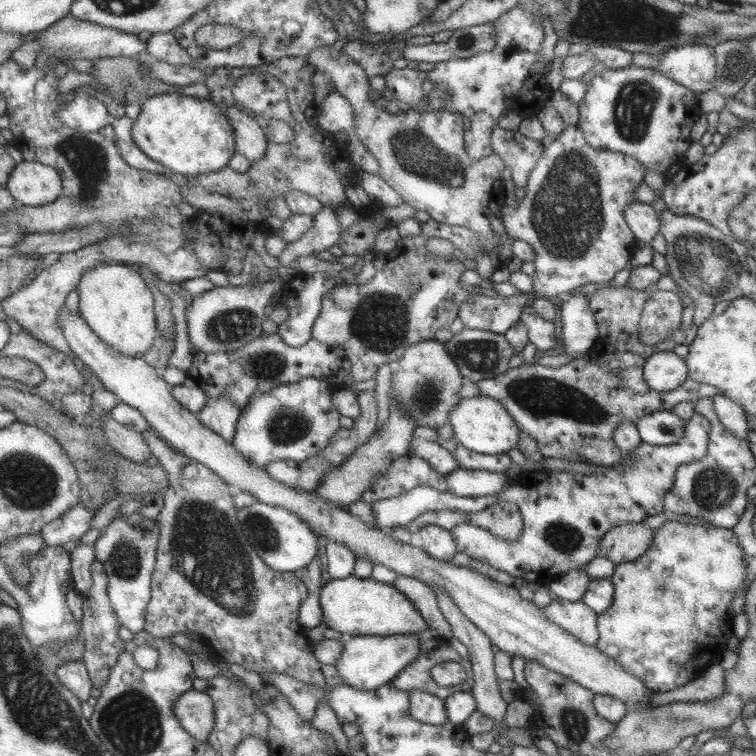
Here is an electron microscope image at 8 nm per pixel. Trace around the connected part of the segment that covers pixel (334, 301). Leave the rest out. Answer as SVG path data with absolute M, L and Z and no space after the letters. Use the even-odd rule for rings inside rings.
M494 217L490 222L496 239L493 250L482 246L484 240L478 232L442 224L431 218L421 225L420 235L400 237L390 252L375 252L373 264L377 274L367 283L362 282L362 286L359 284L358 292L346 292L346 283L338 282L328 294L324 294L312 337L318 342L342 346L345 350L352 366L349 387L376 378L380 364L398 360L406 348L435 338L436 332L452 326L458 316L458 306L479 294L459 284L460 277L467 270L462 258L476 263L475 271L482 279L507 268L513 257L514 239L507 233L501 217ZM439 238L451 242L453 253L445 255L428 250L428 241Z

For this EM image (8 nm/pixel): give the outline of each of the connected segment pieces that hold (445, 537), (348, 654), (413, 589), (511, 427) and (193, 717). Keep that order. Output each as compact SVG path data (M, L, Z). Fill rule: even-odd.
M426 524L426 526L420 527L419 533L423 540L421 547L432 558L450 561L458 552L451 530L435 524Z
M413 635L349 636L343 641L342 655L335 670L344 685L357 690L376 690L394 681L406 666L419 656L422 640Z
M398 576L394 585L398 591L403 595L406 595L406 597L413 603L413 606L415 606L415 608L422 614L422 617L429 625L429 631L432 633L433 637L436 638L436 636L439 636L440 638L444 638L444 641L448 641L453 637L452 628L450 627L449 622L444 619L444 616L438 607L437 595L430 586L414 577L404 576Z
M478 395L475 397L461 397L458 405L450 412L450 424L454 428L454 438L467 449L480 454L502 454L518 448L520 428L495 398Z
M190 690L174 702L174 715L182 728L198 741L208 742L214 728L214 701L207 692Z

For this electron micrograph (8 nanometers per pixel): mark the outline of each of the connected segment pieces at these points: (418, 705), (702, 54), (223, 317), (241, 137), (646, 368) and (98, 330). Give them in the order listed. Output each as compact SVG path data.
M422 690L409 693L410 716L426 724L441 725L448 720L445 699Z
M684 45L660 54L656 70L697 93L712 90L717 84L717 60L713 47Z
M272 284L214 287L195 297L186 308L188 339L194 350L206 354L230 352L259 337L274 294Z
M222 104L226 116L234 128L236 151L251 164L260 161L268 151L270 142L264 137L262 128L251 113L238 106Z
M674 351L652 354L645 359L642 369L643 378L650 389L658 392L674 390L688 379L686 361Z
M102 264L82 274L76 288L79 310L90 329L122 355L143 357L157 333L154 297L141 273L132 264Z

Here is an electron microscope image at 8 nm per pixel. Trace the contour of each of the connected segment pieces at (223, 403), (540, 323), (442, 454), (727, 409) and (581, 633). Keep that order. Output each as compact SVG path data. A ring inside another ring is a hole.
M224 396L209 397L206 405L197 414L197 418L204 426L214 430L226 442L233 442L241 414L233 403L230 398L224 398Z
M531 304L522 309L519 320L526 324L530 343L536 346L538 350L549 350L558 344L554 323L542 318Z
M413 435L408 448L411 454L429 462L434 467L434 470L437 470L440 474L447 475L453 470L460 469L458 459L436 442L424 440Z
M722 395L712 396L715 412L720 418L720 423L740 439L748 439L748 419L739 402Z
M556 598L539 610L554 624L564 628L583 644L595 646L599 640L597 616L586 603L571 602Z

